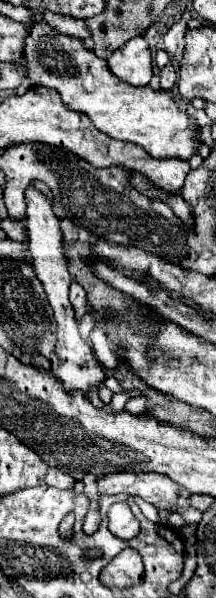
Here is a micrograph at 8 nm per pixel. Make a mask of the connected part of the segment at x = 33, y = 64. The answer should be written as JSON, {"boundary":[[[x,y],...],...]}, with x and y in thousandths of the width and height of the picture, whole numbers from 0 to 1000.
{"boundary":[[[162,30],[125,40],[134,57],[106,77],[106,110],[144,144],[245,147],[282,157],[292,174],[338,187],[384,187],[477,224],[616,237],[681,251],[718,264],[829,261],[875,268],[921,237],[903,234],[903,201],[866,194],[782,164],[764,151],[708,151],[699,144],[606,144],[514,124],[495,100],[449,97],[384,77],[375,64],[282,57],[199,30]]]}

